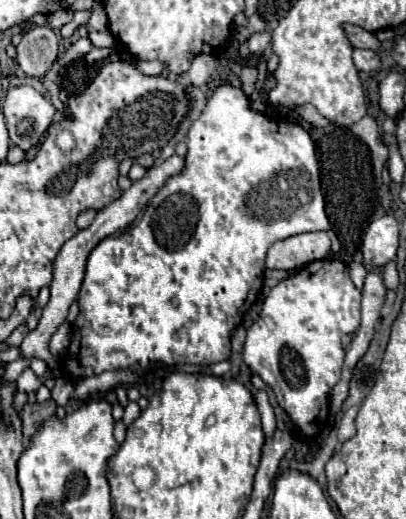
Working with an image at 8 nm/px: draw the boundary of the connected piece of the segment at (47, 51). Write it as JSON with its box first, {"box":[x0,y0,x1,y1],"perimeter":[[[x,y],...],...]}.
{"box":[18,27,58,77],"perimeter":[[[30,27],[18,45],[18,57],[22,71],[32,77],[42,77],[58,55],[58,35],[52,27]]]}

